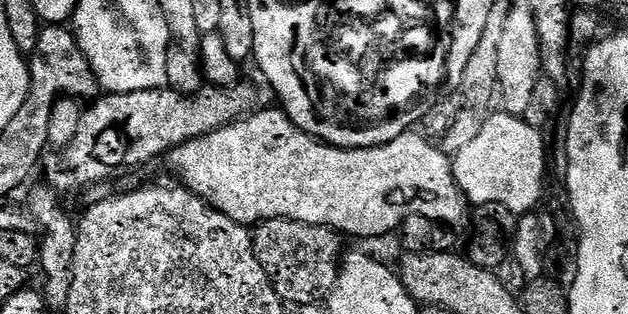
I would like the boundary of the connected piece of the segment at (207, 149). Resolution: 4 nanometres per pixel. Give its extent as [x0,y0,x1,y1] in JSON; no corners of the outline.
[167,107,471,238]

